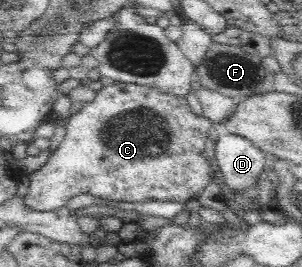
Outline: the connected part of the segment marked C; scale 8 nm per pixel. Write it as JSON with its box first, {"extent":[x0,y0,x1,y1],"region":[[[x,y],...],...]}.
{"extent":[24,82,215,211],"region":[[[115,82],[109,84],[103,89],[98,90],[95,98],[84,103],[81,110],[75,114],[71,114],[67,123],[67,134],[61,144],[54,150],[53,154],[48,158],[47,162],[40,166],[37,170],[29,173],[30,187],[27,191],[27,195],[24,196],[24,203],[31,209],[37,211],[53,211],[65,207],[65,204],[73,196],[78,194],[91,194],[96,197],[100,197],[108,200],[117,200],[123,202],[145,202],[145,201],[169,201],[181,203],[183,206],[191,200],[194,196],[201,194],[205,187],[212,181],[215,171],[215,165],[211,164],[202,152],[205,148],[205,143],[209,139],[209,128],[213,122],[209,120],[202,112],[200,114],[195,113],[193,108],[190,107],[187,97],[177,96],[170,92],[157,89],[157,87],[149,87],[149,85],[139,85],[137,83],[125,83]]]}

